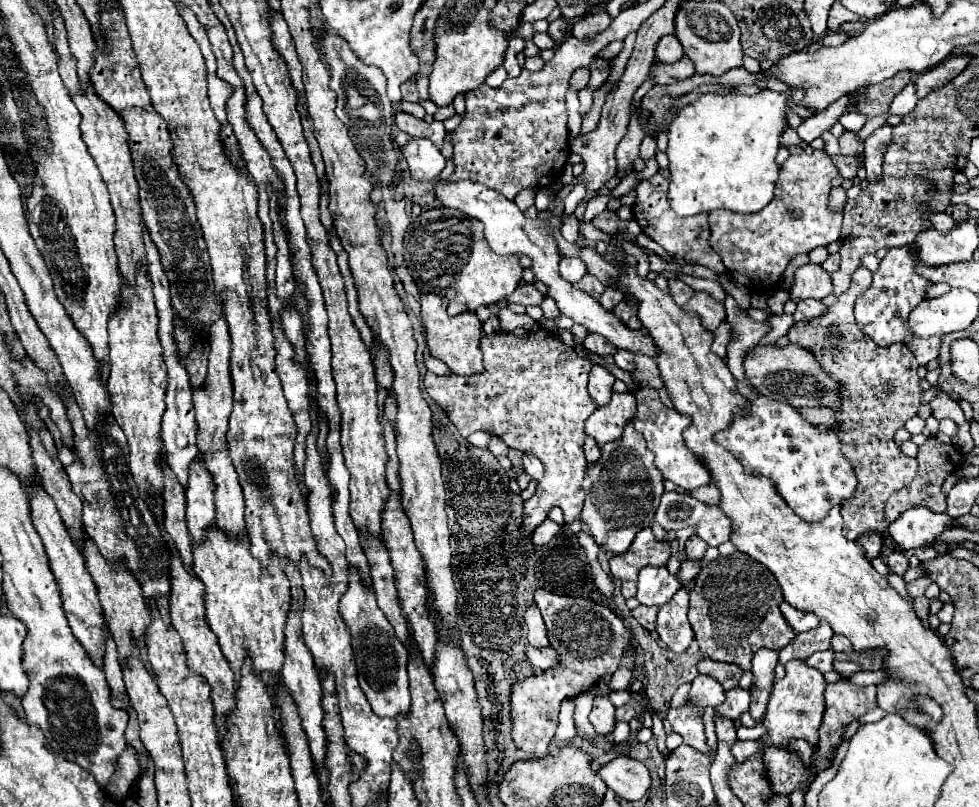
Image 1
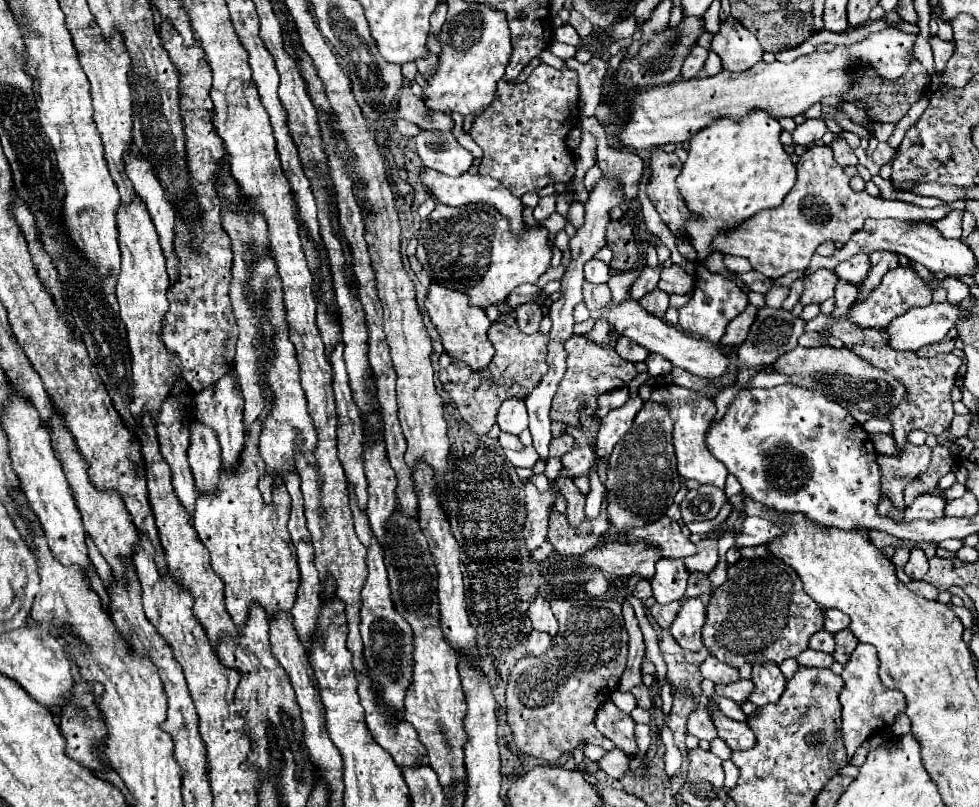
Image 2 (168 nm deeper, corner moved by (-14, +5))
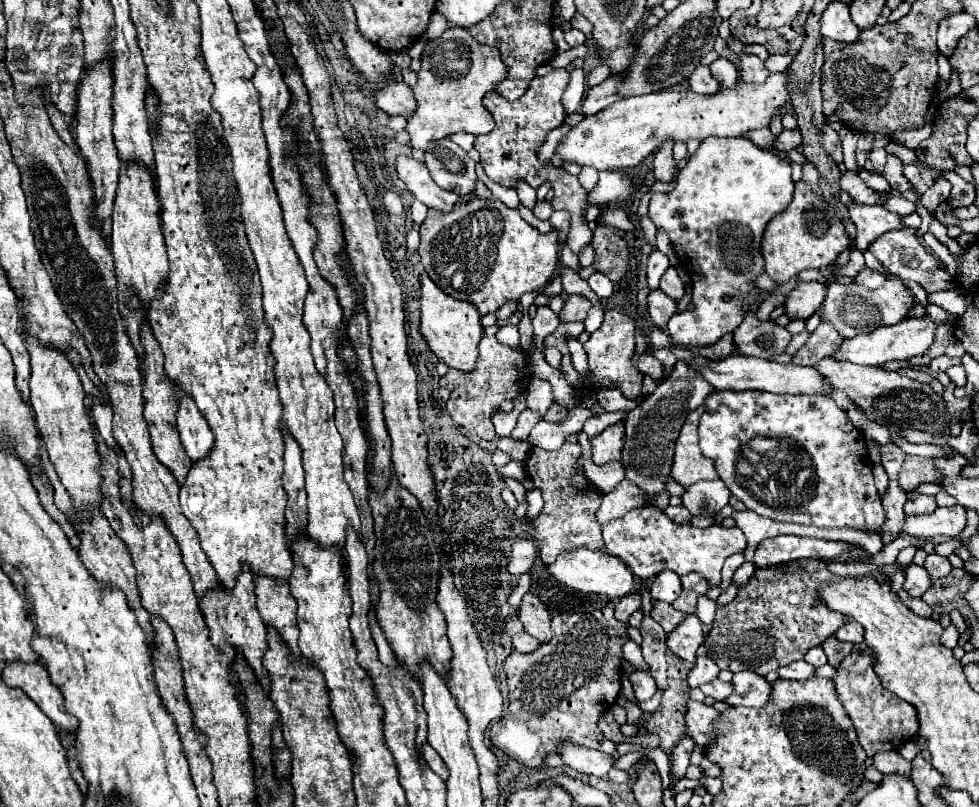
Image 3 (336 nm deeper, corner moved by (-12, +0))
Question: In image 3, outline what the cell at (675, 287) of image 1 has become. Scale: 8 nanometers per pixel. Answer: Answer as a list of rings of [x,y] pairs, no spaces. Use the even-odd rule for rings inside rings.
[[[670,266],[664,272],[664,276],[660,278],[660,290],[666,296],[674,298],[674,300],[680,300],[684,296],[684,284],[682,284],[682,280],[680,280],[680,276],[678,276],[678,272],[676,272],[674,266]]]

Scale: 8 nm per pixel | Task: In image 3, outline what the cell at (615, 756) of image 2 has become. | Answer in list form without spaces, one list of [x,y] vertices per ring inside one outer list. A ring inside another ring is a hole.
[[[572,740],[560,742],[558,754],[560,754],[564,766],[570,766],[582,774],[598,776],[598,778],[604,778],[614,762],[612,756],[606,756],[602,752],[596,752],[596,750],[588,750],[588,748],[578,746],[578,744],[572,744]]]

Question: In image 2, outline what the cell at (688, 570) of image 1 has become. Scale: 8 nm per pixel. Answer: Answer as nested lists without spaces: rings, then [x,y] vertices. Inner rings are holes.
[[[690,573],[690,579],[688,579],[688,589],[686,589],[686,597],[704,597],[710,593],[710,579],[706,573]]]

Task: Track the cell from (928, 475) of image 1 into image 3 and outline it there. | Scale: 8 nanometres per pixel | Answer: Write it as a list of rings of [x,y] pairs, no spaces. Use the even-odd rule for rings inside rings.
[[[924,456],[904,458],[902,470],[900,470],[900,486],[906,492],[912,492],[922,482],[936,482],[936,480],[938,480],[938,474],[930,458],[924,458]]]

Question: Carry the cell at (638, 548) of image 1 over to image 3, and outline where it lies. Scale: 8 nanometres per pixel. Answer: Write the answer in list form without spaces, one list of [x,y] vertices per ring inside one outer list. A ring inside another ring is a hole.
[[[586,548],[572,550],[564,556],[558,556],[558,560],[546,566],[546,570],[558,584],[564,584],[584,594],[604,594],[608,598],[622,598],[634,588],[634,575],[628,566],[620,558],[600,550],[586,550]]]

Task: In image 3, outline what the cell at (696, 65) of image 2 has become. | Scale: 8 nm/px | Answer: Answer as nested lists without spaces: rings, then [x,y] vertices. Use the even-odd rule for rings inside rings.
[[[700,64],[696,66],[696,70],[690,76],[690,90],[698,94],[712,94],[712,92],[720,92],[720,84],[712,78],[710,68]]]

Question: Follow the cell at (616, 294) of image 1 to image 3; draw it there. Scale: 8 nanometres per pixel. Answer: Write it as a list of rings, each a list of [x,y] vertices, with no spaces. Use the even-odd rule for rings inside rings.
[[[654,250],[654,252],[648,256],[648,286],[650,286],[650,290],[658,288],[658,282],[660,282],[662,274],[666,272],[668,266],[670,266],[668,256],[662,254],[660,250]]]

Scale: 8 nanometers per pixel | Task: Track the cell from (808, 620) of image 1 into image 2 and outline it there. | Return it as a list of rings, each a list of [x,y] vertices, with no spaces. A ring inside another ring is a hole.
[[[824,609],[822,613],[824,613],[824,619],[826,619],[824,629],[830,631],[830,633],[838,633],[838,631],[846,629],[848,623],[850,623],[850,619],[842,611],[838,611],[838,609]]]

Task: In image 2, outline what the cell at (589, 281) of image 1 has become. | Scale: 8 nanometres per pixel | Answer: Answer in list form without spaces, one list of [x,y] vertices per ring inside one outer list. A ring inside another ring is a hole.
[[[584,283],[584,303],[590,311],[598,311],[600,307],[604,307],[610,301],[610,287],[604,285],[596,285],[596,283]]]

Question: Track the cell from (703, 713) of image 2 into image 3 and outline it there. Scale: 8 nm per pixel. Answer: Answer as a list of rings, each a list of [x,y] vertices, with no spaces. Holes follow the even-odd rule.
[[[680,740],[674,750],[672,750],[672,766],[670,766],[670,772],[676,780],[684,778],[686,774],[686,768],[690,764],[690,752],[694,748],[694,742],[692,740]]]

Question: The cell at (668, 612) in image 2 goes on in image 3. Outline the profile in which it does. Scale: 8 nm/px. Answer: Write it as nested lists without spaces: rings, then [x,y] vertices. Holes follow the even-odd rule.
[[[654,602],[650,616],[664,628],[664,632],[672,632],[686,618],[684,612],[676,610],[672,604],[664,604],[664,602]]]

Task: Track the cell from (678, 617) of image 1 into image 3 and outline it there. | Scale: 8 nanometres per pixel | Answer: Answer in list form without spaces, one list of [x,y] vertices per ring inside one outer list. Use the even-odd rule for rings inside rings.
[[[696,614],[686,616],[684,624],[676,626],[668,634],[668,640],[666,640],[668,648],[688,664],[694,664],[696,650],[702,642],[704,642],[704,630],[702,630],[702,624],[700,624]]]

